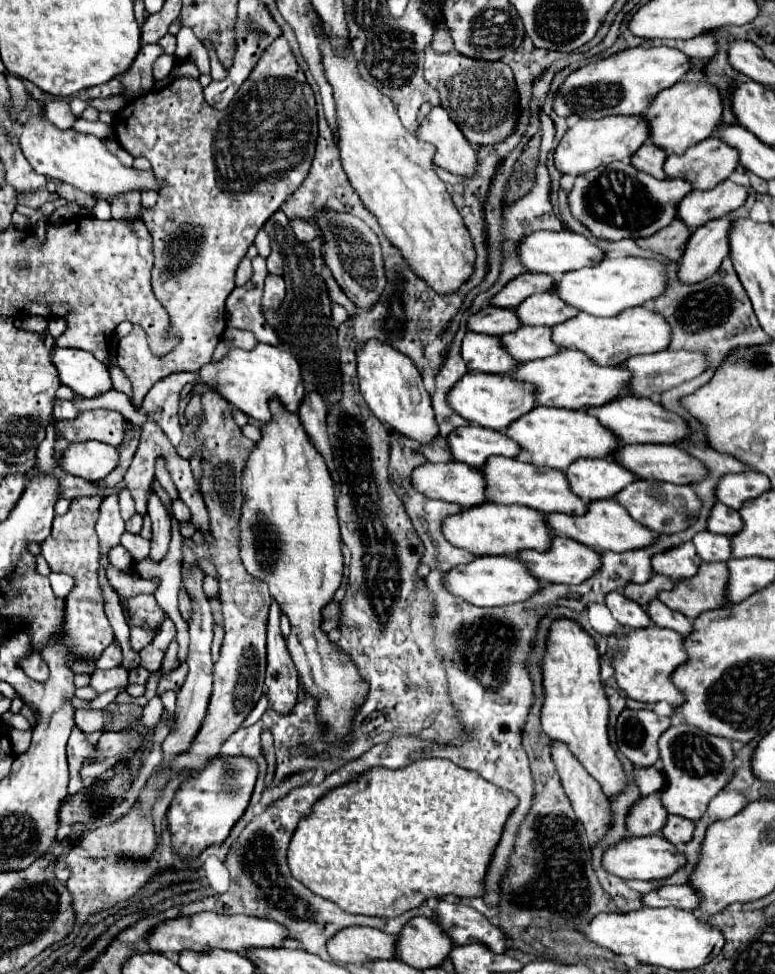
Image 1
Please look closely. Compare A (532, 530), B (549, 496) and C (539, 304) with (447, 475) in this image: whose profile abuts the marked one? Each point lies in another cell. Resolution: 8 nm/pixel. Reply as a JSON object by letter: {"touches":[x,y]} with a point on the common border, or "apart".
{"A":{"touches":[473,505]},"B":{"touches":[483,482]},"C":"apart"}

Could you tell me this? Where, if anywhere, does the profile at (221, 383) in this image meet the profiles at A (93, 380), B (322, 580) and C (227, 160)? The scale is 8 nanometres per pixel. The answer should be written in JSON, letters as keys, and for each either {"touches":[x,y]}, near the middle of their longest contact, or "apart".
{"A":"apart","B":{"touches":[279,404]},"C":{"touches":[202,365]}}

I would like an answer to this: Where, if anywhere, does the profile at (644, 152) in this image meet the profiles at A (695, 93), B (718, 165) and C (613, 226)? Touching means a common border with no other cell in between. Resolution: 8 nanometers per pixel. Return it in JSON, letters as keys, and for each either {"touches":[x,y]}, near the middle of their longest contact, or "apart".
{"A":{"touches":[658,147]},"B":{"touches":[663,165]},"C":{"touches":[644,172]}}

